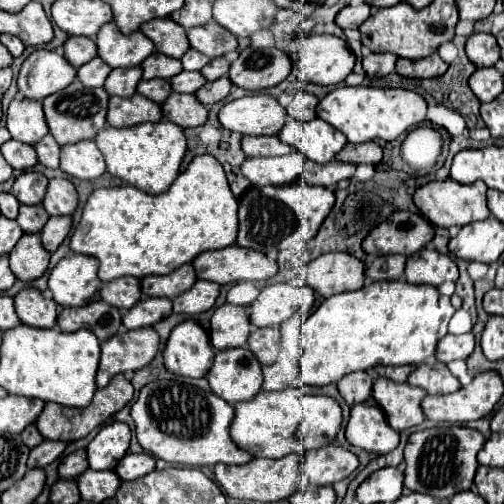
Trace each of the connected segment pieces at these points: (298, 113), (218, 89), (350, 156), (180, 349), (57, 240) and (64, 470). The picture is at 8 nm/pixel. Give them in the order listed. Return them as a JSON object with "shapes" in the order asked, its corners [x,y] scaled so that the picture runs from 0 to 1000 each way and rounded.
{"shapes":[[[[607,181],[599,185],[587,185],[583,188],[583,200],[571,208],[571,228],[579,228],[583,236],[591,240],[619,240],[627,232],[627,208],[631,208],[631,196]]],[[[437,153],[437,157],[429,157],[429,161],[413,161],[413,165],[389,185],[389,192],[393,192],[405,208],[421,208],[421,204],[440,200],[440,196],[456,185],[456,173],[460,173],[456,157],[452,157],[452,153]]],[[[687,284],[687,292],[667,308],[671,319],[687,323],[734,323],[750,327],[758,319],[758,292],[750,284]]],[[[381,633],[341,653],[325,692],[329,732],[361,748],[409,748],[425,708],[429,696],[409,653]]],[[[99,431],[83,454],[83,486],[91,498],[107,502],[115,486],[135,470],[143,454],[143,431]]],[[[155,891],[155,895],[139,899],[135,907],[127,907],[115,927],[123,950],[151,950],[171,931],[175,931],[175,907],[171,907],[167,891]]]]}

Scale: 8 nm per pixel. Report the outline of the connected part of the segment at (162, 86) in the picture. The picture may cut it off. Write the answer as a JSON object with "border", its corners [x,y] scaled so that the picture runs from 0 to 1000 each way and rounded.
{"border":[[[286,157],[274,165],[274,185],[294,192],[306,204],[325,204],[337,192],[341,173],[337,173],[337,161],[329,157],[294,157],[294,161]]]}

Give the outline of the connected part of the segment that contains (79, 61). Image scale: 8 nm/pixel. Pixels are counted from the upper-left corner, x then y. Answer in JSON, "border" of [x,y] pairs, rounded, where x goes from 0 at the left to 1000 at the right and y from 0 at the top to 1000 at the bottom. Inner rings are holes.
{"border":[[[135,73],[127,85],[127,113],[147,133],[159,133],[194,109],[190,85],[179,73]]]}

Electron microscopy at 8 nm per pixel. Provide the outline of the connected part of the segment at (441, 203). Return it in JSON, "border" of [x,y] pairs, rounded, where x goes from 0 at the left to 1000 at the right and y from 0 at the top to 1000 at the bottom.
{"border":[[[901,355],[885,359],[853,359],[837,371],[825,375],[821,383],[821,403],[829,407],[833,423],[865,450],[897,450],[897,446],[929,446],[937,438],[956,438],[972,431],[968,407],[964,407],[964,363],[944,359],[937,367],[917,367]]]}

